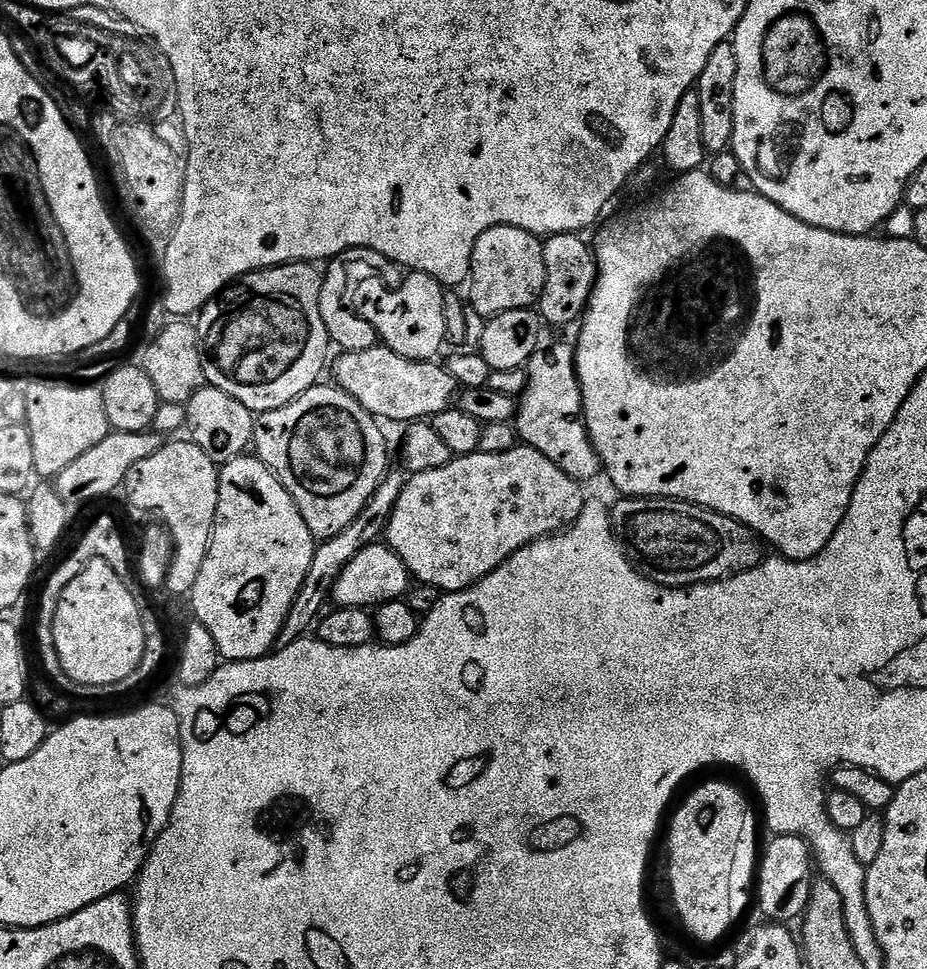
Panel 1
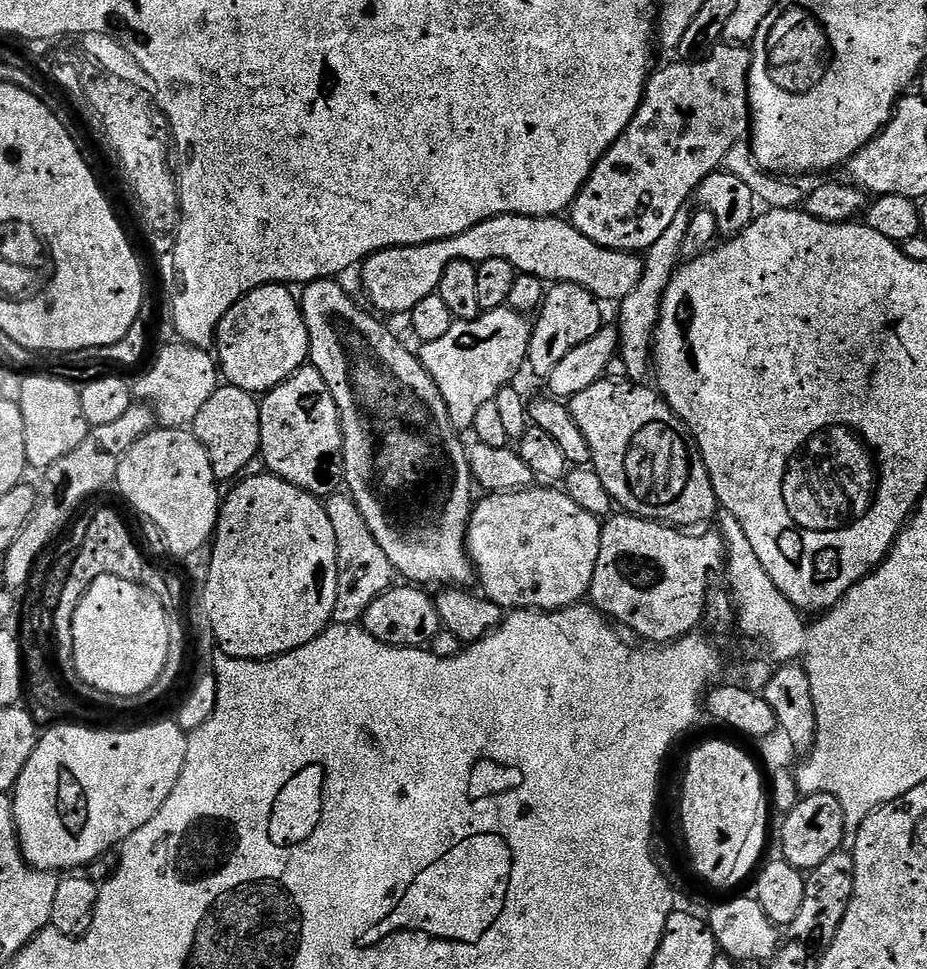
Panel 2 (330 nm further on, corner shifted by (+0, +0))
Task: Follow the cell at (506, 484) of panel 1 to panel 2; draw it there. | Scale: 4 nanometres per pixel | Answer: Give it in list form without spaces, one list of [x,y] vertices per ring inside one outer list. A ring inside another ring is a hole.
[[[533,486],[483,498],[475,501],[466,537],[466,553],[476,567],[483,595],[505,610],[556,612],[581,603],[591,593],[601,517],[588,513],[556,486]]]

